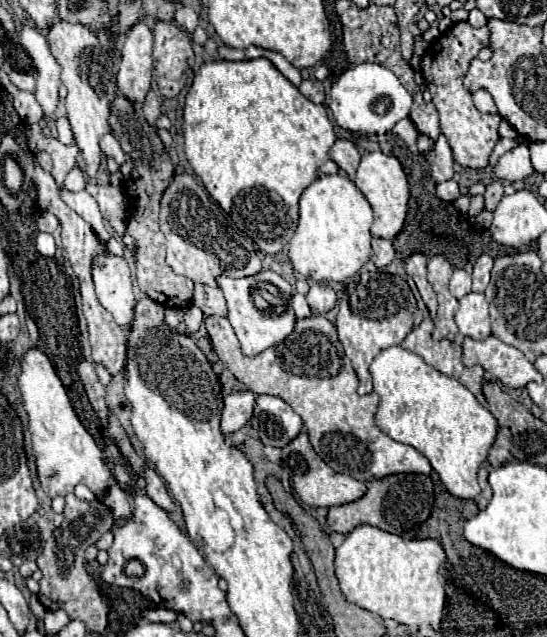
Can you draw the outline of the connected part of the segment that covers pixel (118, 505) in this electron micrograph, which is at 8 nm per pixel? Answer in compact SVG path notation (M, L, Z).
M32 348L24 356L18 388L20 388L22 400L24 400L28 418L30 418L32 450L36 456L38 478L40 478L44 492L50 498L54 498L56 494L66 496L66 494L74 492L76 484L86 484L102 500L102 504L112 510L112 516L116 522L120 522L122 518L130 520L132 506L130 506L124 490L114 480L94 438L80 424L64 386L54 372L54 366L50 364L48 356L40 348Z

